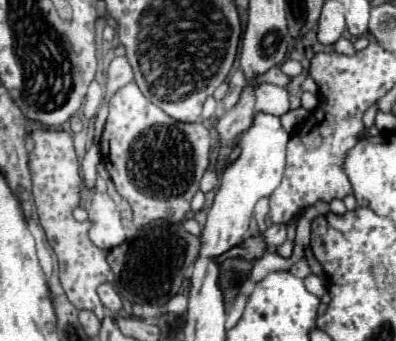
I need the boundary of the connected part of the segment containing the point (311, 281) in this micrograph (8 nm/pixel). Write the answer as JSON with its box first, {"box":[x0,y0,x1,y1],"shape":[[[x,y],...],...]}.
{"box":[304,275,328,297],"shape":[[[308,275],[308,277],[304,279],[304,283],[306,283],[306,289],[308,289],[310,293],[314,293],[316,297],[322,297],[322,295],[326,293],[326,289],[328,289],[326,279],[322,279],[322,277],[318,277],[318,275]]]}

